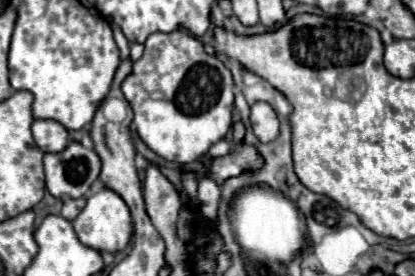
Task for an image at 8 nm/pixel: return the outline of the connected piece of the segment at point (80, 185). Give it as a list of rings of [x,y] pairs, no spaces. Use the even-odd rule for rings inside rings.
[[[69,142],[63,152],[45,154],[45,182],[55,198],[81,198],[99,178],[101,160],[95,150]]]

